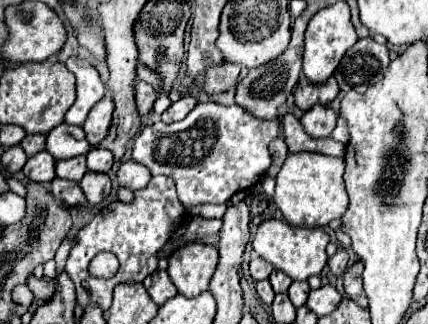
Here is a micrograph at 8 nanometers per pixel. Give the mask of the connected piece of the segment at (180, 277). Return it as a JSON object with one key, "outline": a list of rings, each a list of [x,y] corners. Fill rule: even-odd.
{"outline":[[[190,243],[170,255],[168,275],[180,295],[196,297],[208,291],[208,283],[216,271],[218,247]]]}

